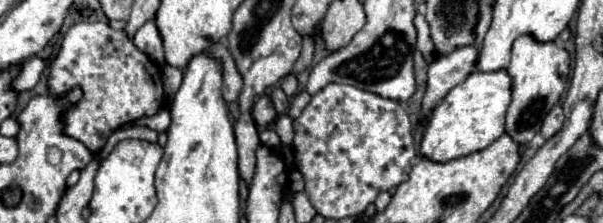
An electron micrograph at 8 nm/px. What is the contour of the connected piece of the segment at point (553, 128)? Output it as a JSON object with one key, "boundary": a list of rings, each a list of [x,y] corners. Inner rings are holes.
{"boundary":[[[555,105],[555,109],[551,109],[551,113],[545,117],[545,121],[543,121],[543,127],[541,127],[541,135],[545,137],[545,139],[549,139],[549,137],[553,137],[561,127],[563,127],[563,109],[559,107],[559,105]]]}

